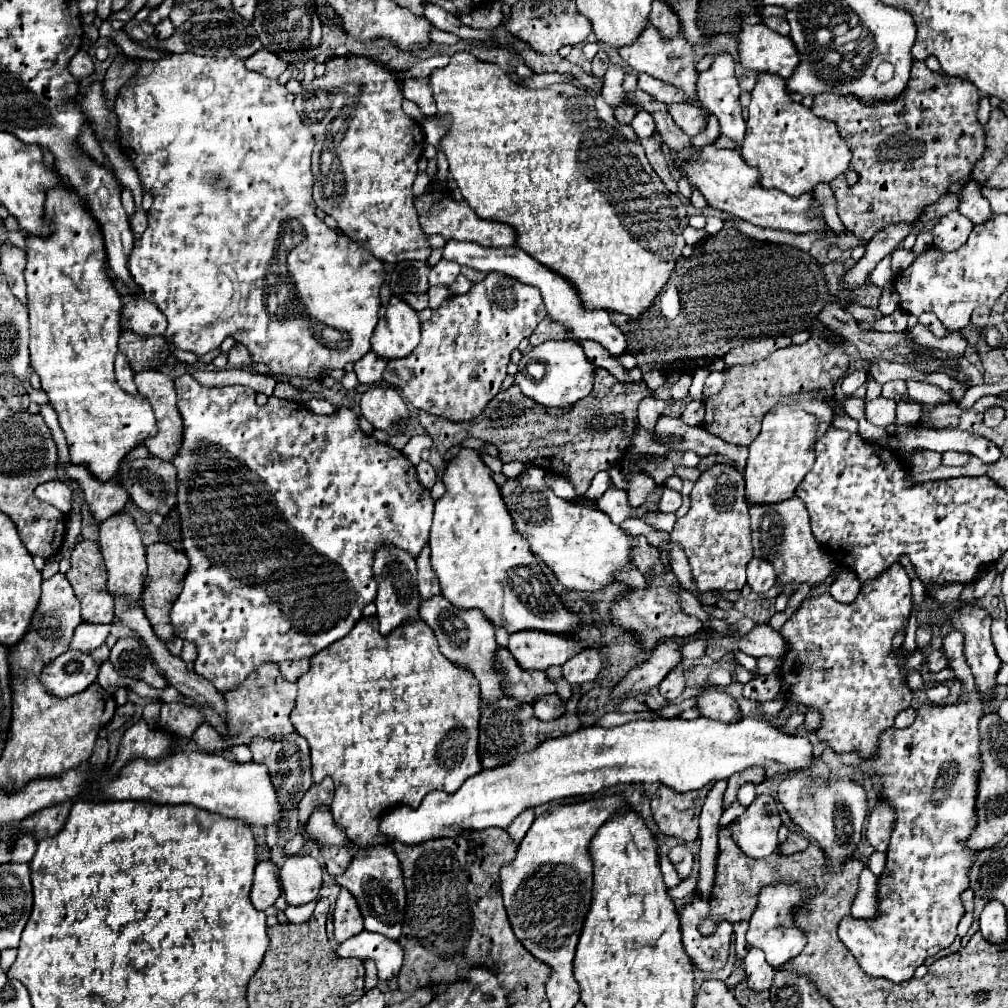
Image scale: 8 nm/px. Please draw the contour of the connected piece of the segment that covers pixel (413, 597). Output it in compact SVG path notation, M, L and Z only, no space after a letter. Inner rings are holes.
M378 546L374 552L374 578L378 582L378 594L374 604L378 606L378 620L380 620L380 634L386 636L390 634L392 628L400 626L406 620L416 620L418 618L418 604L420 604L420 594L418 594L418 582L416 582L416 560L406 554L406 550L398 550L398 546Z

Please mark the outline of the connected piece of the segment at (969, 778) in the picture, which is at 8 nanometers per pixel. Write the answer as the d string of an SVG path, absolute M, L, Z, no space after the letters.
M952 630L942 640L942 650L948 658L950 668L960 674L960 682L964 684L966 696L958 704L936 706L924 704L918 708L918 716L908 728L886 728L878 736L878 748L874 758L860 758L860 754L846 752L838 754L842 764L868 772L870 778L880 778L882 786L878 792L878 802L890 804L896 812L896 820L892 826L890 846L886 852L886 868L878 882L878 898L880 908L874 918L844 918L838 928L840 940L850 948L856 956L862 970L876 978L886 978L892 982L904 982L914 976L914 970L926 962L926 958L936 956L940 950L948 948L956 938L956 926L964 916L964 908L960 902L960 892L968 888L968 868L972 864L972 850L966 848L964 840L976 826L974 802L976 802L976 782L978 782L978 720L982 716L980 694L974 686L974 676L966 664L962 652L962 634Z

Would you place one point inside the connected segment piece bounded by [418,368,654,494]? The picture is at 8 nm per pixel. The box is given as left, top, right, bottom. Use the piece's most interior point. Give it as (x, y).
(567, 444)

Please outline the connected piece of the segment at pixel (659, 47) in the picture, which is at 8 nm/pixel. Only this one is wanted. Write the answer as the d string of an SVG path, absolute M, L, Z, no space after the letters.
M646 26L642 36L632 44L632 46L624 46L618 50L618 54L622 56L622 60L634 70L634 72L646 72L662 82L668 82L672 86L678 86L678 90L682 90L686 94L686 102L700 106L700 102L696 100L696 78L698 78L698 70L696 70L696 54L694 54L694 46L684 38L684 34L678 34L672 40L666 40L660 30L656 30L656 26Z

